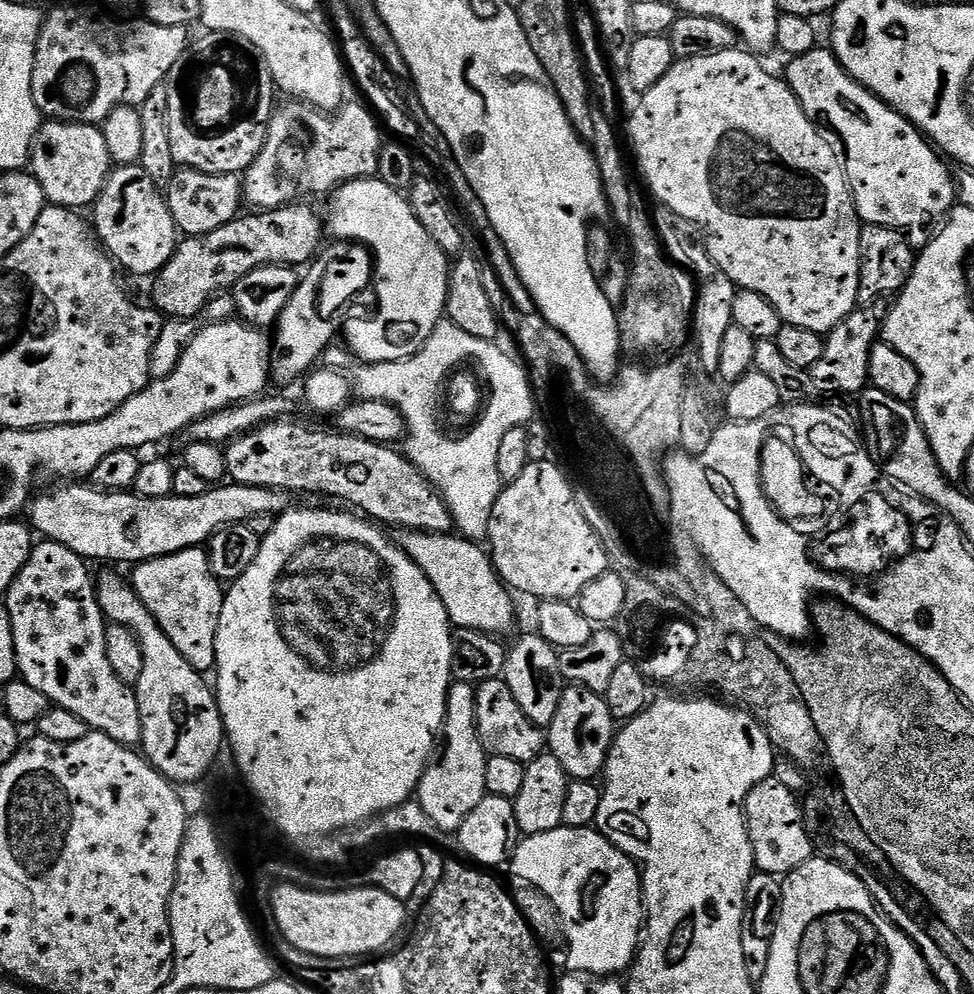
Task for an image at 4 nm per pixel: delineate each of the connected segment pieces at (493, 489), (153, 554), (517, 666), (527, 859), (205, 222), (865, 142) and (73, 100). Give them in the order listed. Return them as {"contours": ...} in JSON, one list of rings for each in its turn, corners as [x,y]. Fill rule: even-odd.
{"contours":[[[[441,322],[414,355],[385,364],[360,362],[350,372],[350,383],[359,399],[390,402],[402,414],[409,462],[440,493],[449,508],[455,531],[465,540],[477,542],[487,541],[494,502],[498,502],[500,497],[502,481],[498,474],[498,445],[507,432],[519,427],[516,420],[504,420],[504,416],[520,416],[526,425],[529,423],[528,412],[516,408],[516,396],[504,396],[504,380],[512,380],[512,376],[504,376],[504,357],[509,353],[498,345],[474,338],[474,334],[458,330],[458,326]],[[466,356],[484,358],[484,366],[494,386],[494,400],[486,424],[482,424],[472,438],[466,442],[448,442],[440,438],[440,374]]],[[[68,482],[60,488],[57,492],[48,492],[45,496],[37,495],[31,501],[30,513],[32,512],[32,520],[30,524],[33,529],[41,537],[49,540],[56,540],[62,546],[66,546],[70,550],[74,550],[74,554],[84,557],[85,561],[93,562],[92,560],[109,560],[109,565],[120,566],[116,564],[128,563],[128,566],[135,566],[143,564],[145,560],[153,560],[159,556],[169,556],[175,552],[181,552],[187,548],[198,548],[207,545],[208,541],[212,539],[219,528],[224,528],[227,524],[242,524],[247,522],[250,518],[254,518],[256,514],[272,514],[277,515],[281,512],[287,512],[290,507],[289,493],[282,491],[280,488],[259,488],[258,486],[242,486],[241,484],[234,484],[231,482],[221,483],[219,486],[209,487],[206,494],[198,494],[198,498],[182,498],[181,496],[138,496],[135,491],[125,490],[123,492],[105,492],[95,486],[89,486],[84,482]]],[[[524,634],[520,637],[521,640],[513,648],[507,649],[502,679],[508,684],[510,694],[514,694],[514,702],[522,706],[522,714],[526,714],[530,722],[544,730],[550,722],[554,722],[554,714],[558,714],[558,702],[564,693],[566,681],[560,673],[557,649],[547,644],[539,634]]],[[[559,827],[550,830],[546,834],[534,834],[524,836],[513,848],[510,857],[510,869],[512,868],[511,891],[514,893],[516,907],[524,916],[524,921],[532,930],[532,935],[536,937],[541,949],[546,953],[547,959],[552,960],[563,971],[568,974],[587,974],[592,978],[612,978],[621,972],[627,973],[632,967],[632,962],[636,958],[636,953],[642,943],[642,929],[646,923],[646,913],[644,910],[644,889],[642,887],[642,872],[636,861],[629,858],[625,852],[618,850],[601,834],[595,827],[591,828],[566,828]]],[[[180,168],[167,181],[166,199],[177,229],[185,237],[201,236],[214,230],[222,230],[222,226],[241,215],[240,204],[245,203],[244,185],[235,172],[210,174],[193,168]]],[[[817,46],[801,56],[791,57],[787,62],[786,83],[798,98],[804,113],[817,125],[829,124],[844,143],[842,163],[852,191],[852,201],[856,203],[856,212],[861,221],[864,224],[899,228],[907,235],[913,249],[923,248],[930,239],[928,227],[935,220],[943,221],[957,203],[957,181],[952,172],[948,173],[947,166],[943,164],[945,161],[938,155],[937,149],[901,112],[897,112],[891,104],[885,104],[880,97],[863,88],[853,76],[849,76],[827,47]]],[[[60,4],[57,8],[47,9],[44,24],[40,27],[40,37],[36,43],[36,53],[34,54],[34,74],[32,75],[32,93],[34,102],[39,106],[41,113],[45,117],[53,120],[69,120],[72,124],[94,124],[103,125],[104,120],[116,108],[121,108],[123,104],[139,106],[150,98],[150,94],[155,88],[161,87],[170,74],[170,66],[182,58],[182,54],[188,49],[190,34],[188,28],[182,26],[158,26],[146,18],[113,18],[111,15],[103,14],[99,16],[92,8],[87,8],[84,4]]]]}

